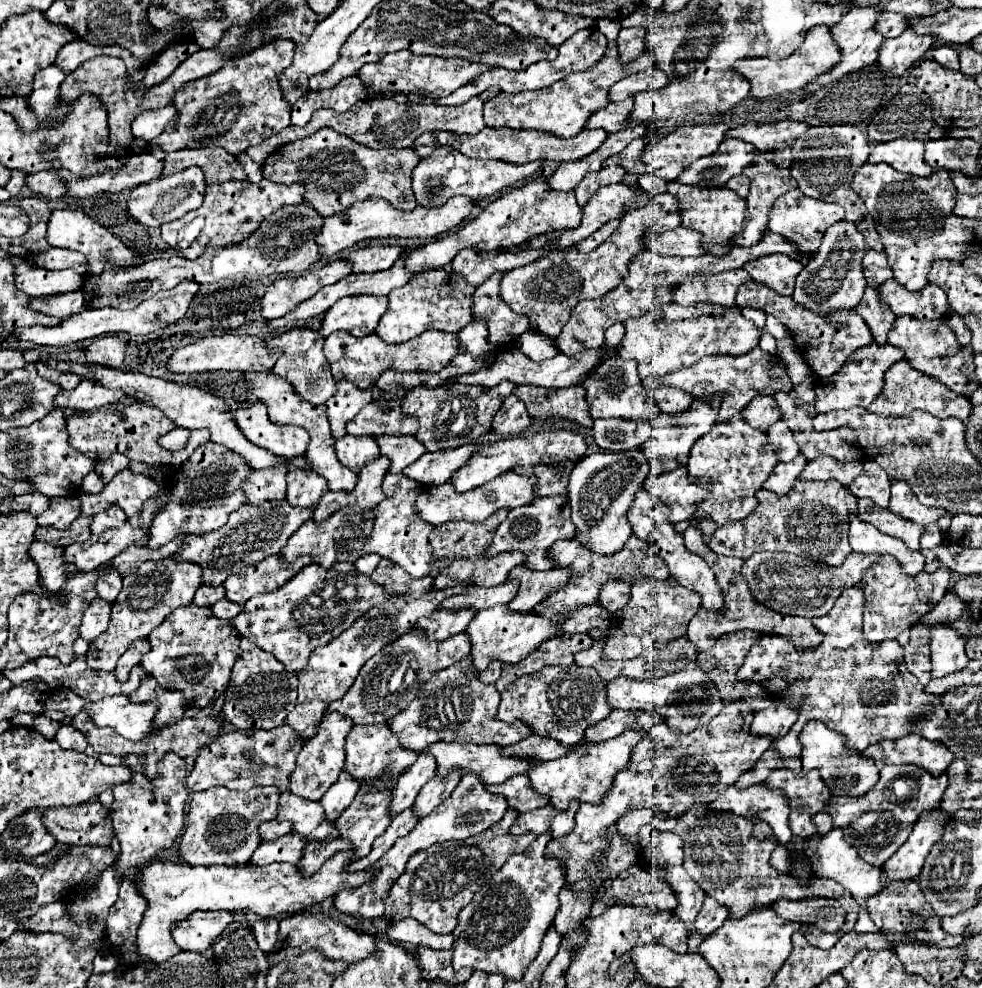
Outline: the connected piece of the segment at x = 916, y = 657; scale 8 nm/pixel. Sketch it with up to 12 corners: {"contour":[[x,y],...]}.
{"contour":[[917,624],[903,648],[907,670],[929,684],[929,627]]}

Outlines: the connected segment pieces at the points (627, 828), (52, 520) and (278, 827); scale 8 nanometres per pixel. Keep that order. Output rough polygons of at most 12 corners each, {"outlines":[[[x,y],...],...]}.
{"outlines":[[[631,810],[617,822],[625,838],[641,850],[639,828],[647,810]],[[77,496],[53,500],[39,526],[67,530],[81,514]],[[289,822],[261,824],[261,842],[289,834]]]}

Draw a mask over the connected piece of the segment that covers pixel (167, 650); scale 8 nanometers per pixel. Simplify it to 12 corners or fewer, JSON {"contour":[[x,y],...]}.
{"contour":[[195,604],[149,634],[141,666],[205,708],[241,652],[229,620]]}

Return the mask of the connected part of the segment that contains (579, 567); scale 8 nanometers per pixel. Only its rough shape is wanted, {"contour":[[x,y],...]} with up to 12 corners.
{"contour":[[629,538],[613,556],[561,540],[547,552],[569,582],[533,608],[561,624],[559,612],[597,604],[607,580],[665,580],[651,544]]}

